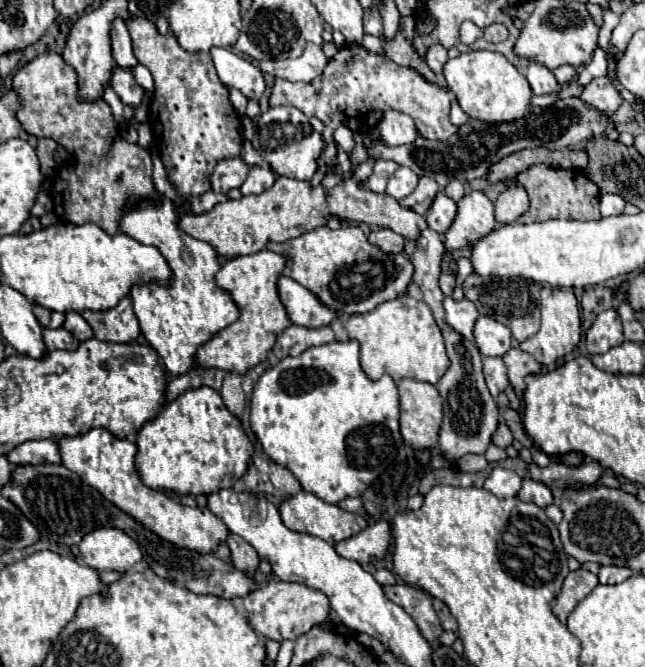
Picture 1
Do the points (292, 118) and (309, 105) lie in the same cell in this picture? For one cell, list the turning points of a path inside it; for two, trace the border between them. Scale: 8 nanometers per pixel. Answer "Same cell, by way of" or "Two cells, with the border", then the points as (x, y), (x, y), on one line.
Two cells, with the border (267, 106), (271, 108), (275, 106), (294, 106), (301, 110), (305, 116), (318, 118), (324, 126), (324, 130), (321, 132), (324, 144)

